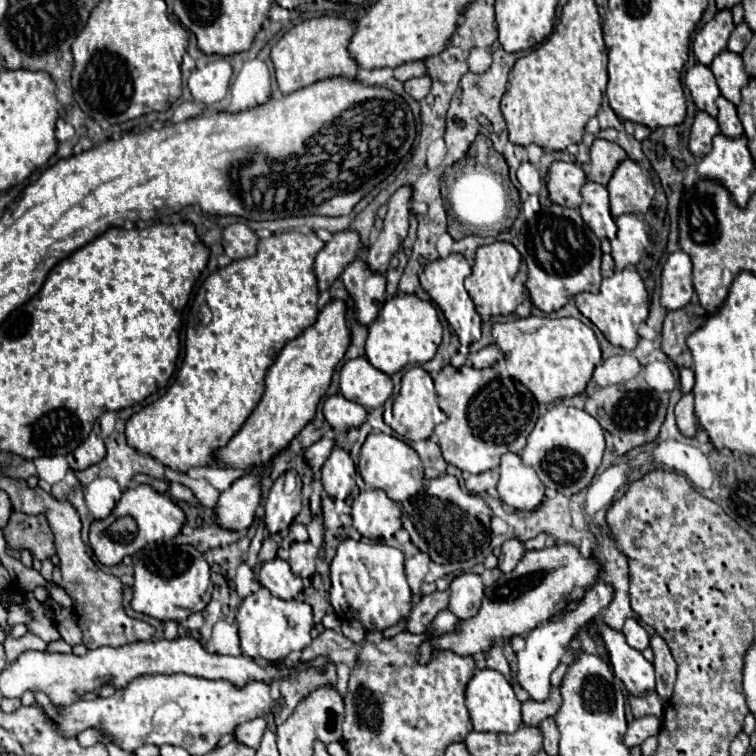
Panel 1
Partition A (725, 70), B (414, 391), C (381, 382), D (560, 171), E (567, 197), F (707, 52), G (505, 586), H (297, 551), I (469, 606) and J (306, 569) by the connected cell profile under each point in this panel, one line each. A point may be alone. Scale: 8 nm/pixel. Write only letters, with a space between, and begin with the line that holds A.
A
B
C
D E
F
G
H J
I

